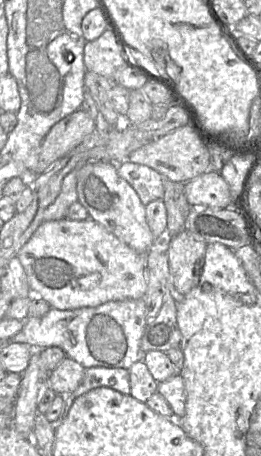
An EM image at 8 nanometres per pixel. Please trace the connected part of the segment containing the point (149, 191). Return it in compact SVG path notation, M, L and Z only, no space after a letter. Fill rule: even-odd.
M129 161L117 164L117 172L133 187L144 206L156 199L163 199L162 175L154 169Z

